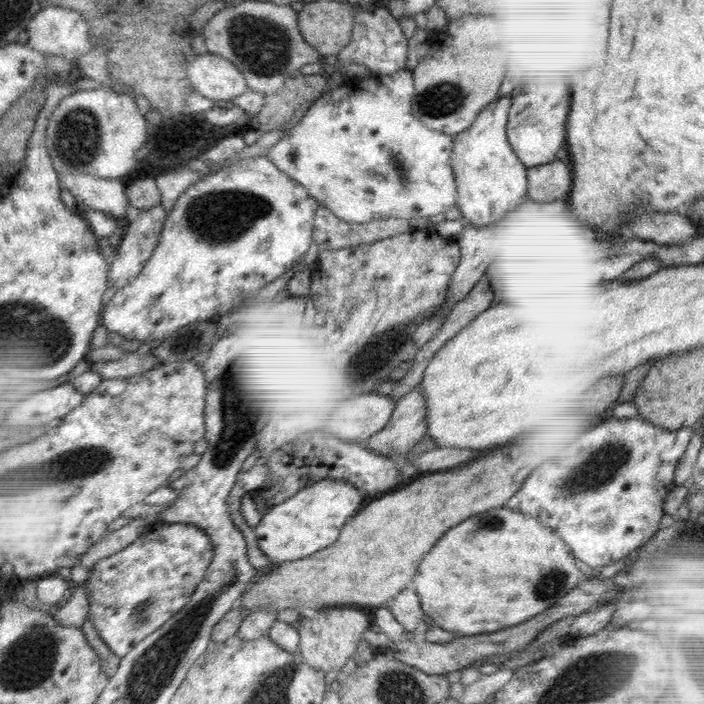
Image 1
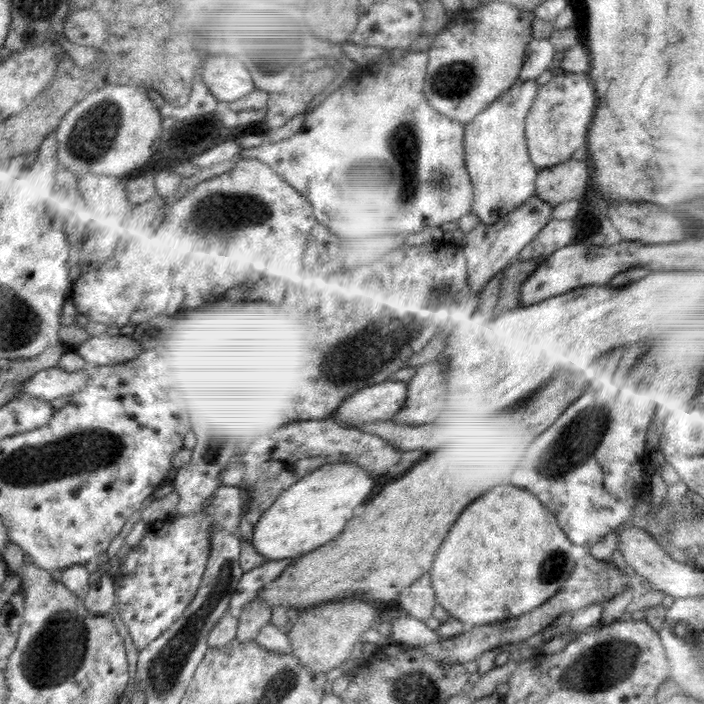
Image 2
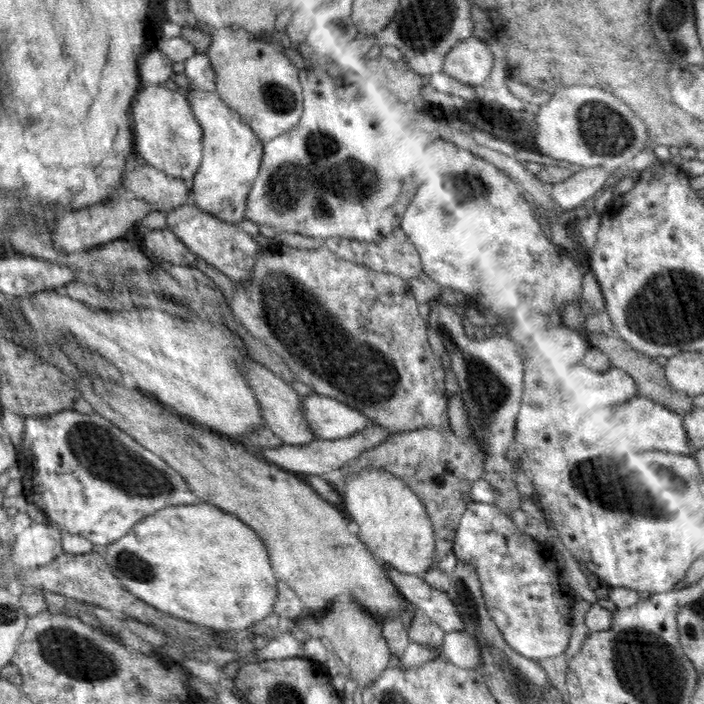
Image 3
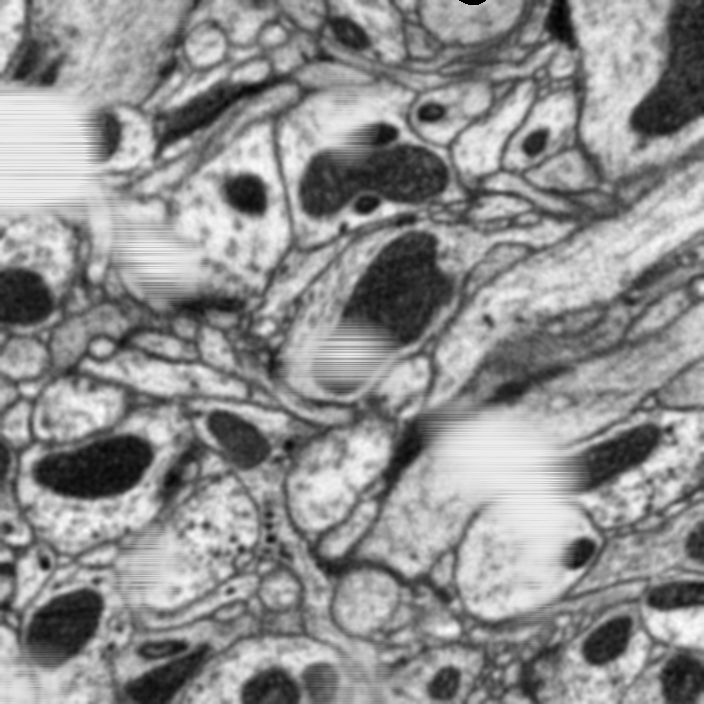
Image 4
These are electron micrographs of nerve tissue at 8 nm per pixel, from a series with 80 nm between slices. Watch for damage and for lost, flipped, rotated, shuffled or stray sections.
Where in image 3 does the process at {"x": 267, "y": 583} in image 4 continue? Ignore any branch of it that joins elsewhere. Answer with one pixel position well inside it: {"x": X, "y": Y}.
{"x": 422, "y": 631}

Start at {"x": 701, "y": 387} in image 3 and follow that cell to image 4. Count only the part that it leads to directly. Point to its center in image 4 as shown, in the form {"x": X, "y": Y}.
{"x": 22, "y": 358}

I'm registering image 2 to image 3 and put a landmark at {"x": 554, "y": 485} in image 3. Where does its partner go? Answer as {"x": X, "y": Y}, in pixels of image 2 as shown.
{"x": 148, "y": 460}

